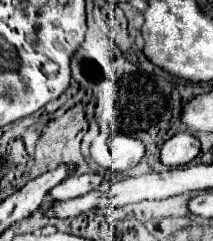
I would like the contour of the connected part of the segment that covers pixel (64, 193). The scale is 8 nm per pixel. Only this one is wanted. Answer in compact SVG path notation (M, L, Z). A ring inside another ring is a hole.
M70 174L68 178L64 178L60 184L56 184L52 190L50 190L50 196L52 200L70 200L70 198L78 198L78 196L84 196L86 192L94 190L96 186L100 186L102 182L102 176L98 174Z

